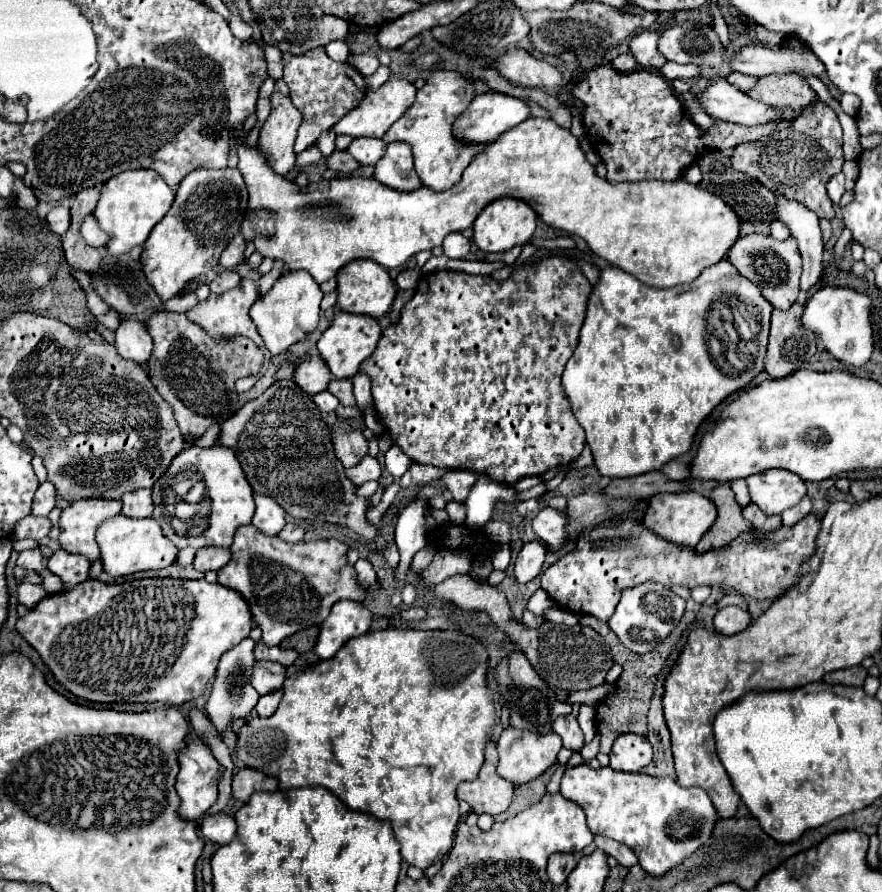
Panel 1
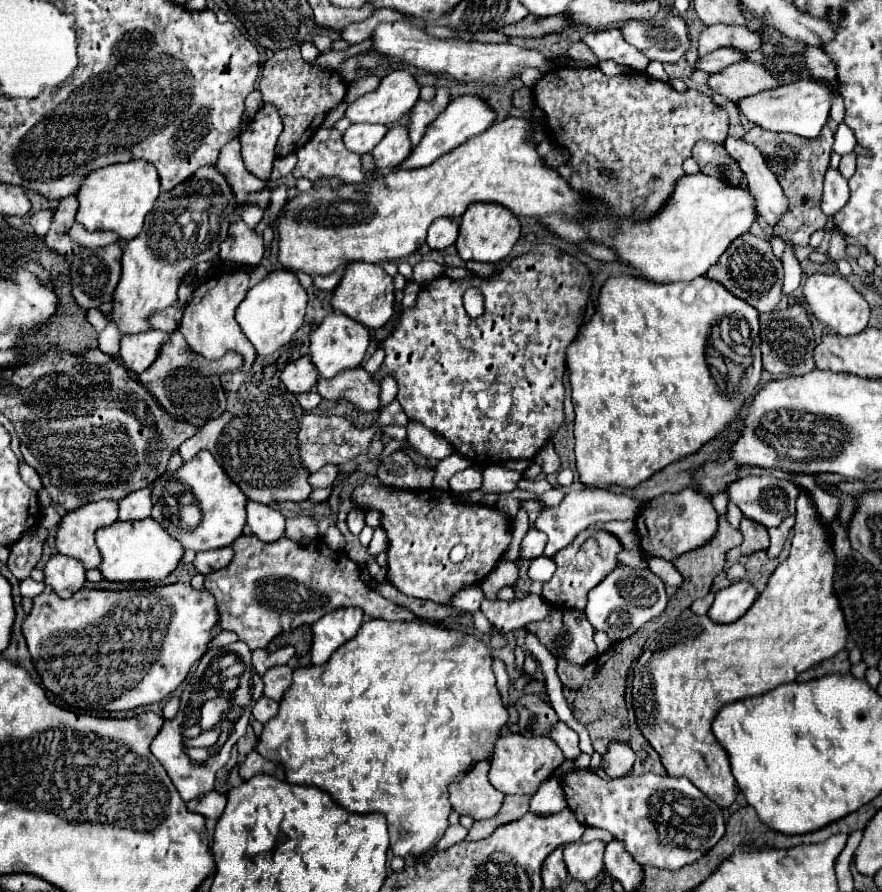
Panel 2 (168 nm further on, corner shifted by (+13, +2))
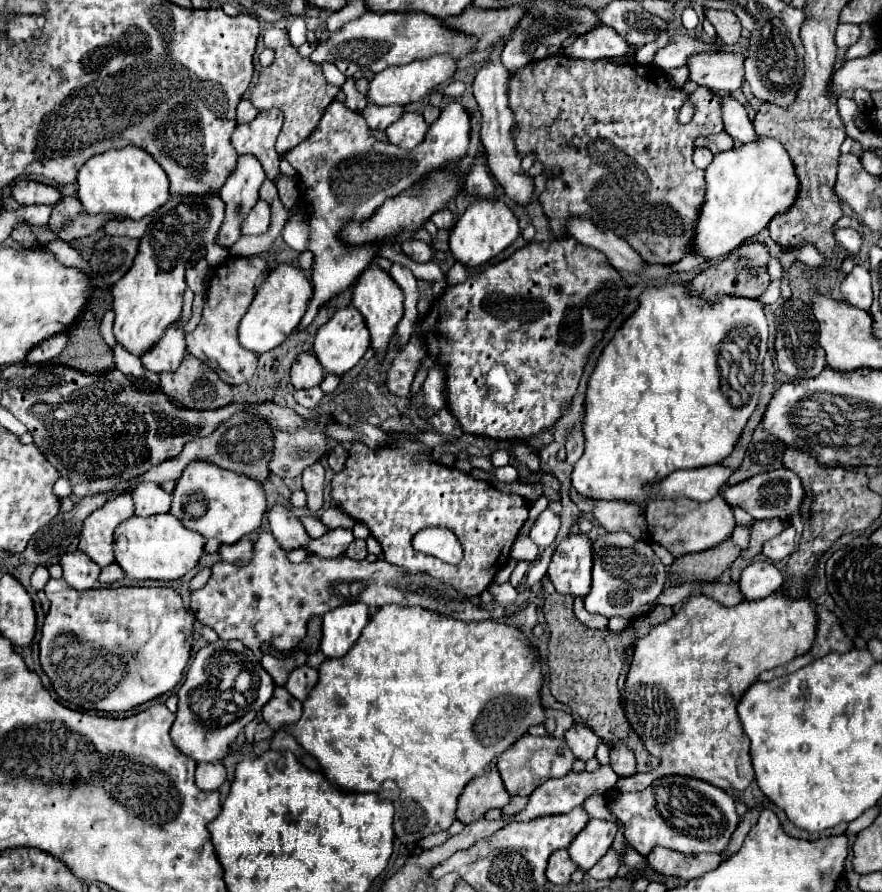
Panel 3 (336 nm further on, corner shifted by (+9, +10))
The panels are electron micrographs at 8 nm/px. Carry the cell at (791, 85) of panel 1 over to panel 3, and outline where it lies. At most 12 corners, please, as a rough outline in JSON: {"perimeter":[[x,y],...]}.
{"perimeter":[[740,52],[690,58],[690,80],[734,92],[744,80]]}

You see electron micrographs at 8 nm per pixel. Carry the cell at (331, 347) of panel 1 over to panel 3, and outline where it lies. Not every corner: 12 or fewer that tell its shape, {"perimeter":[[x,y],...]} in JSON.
{"perimeter":[[338,310],[314,338],[326,372],[340,376],[370,346],[364,316]]}

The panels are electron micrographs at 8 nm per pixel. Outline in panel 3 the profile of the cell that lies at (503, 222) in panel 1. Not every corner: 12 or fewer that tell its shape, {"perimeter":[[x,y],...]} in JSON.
{"perimeter":[[476,200],[450,234],[454,258],[480,266],[520,236],[502,200]]}

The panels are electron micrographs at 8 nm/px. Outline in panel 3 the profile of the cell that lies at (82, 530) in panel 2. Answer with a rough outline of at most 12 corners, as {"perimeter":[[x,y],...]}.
{"perimeter":[[130,494],[94,510],[78,550],[98,566],[114,562],[114,528],[134,514]]}

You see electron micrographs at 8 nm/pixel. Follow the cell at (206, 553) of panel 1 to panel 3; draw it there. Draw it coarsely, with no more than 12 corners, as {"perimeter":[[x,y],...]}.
{"perimeter":[[252,538],[222,544],[224,562],[246,564],[252,554]]}

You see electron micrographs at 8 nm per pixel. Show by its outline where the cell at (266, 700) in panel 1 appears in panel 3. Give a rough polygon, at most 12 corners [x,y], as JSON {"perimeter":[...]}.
{"perimeter":[[276,686],[262,708],[264,720],[278,730],[296,722],[302,702]]}

